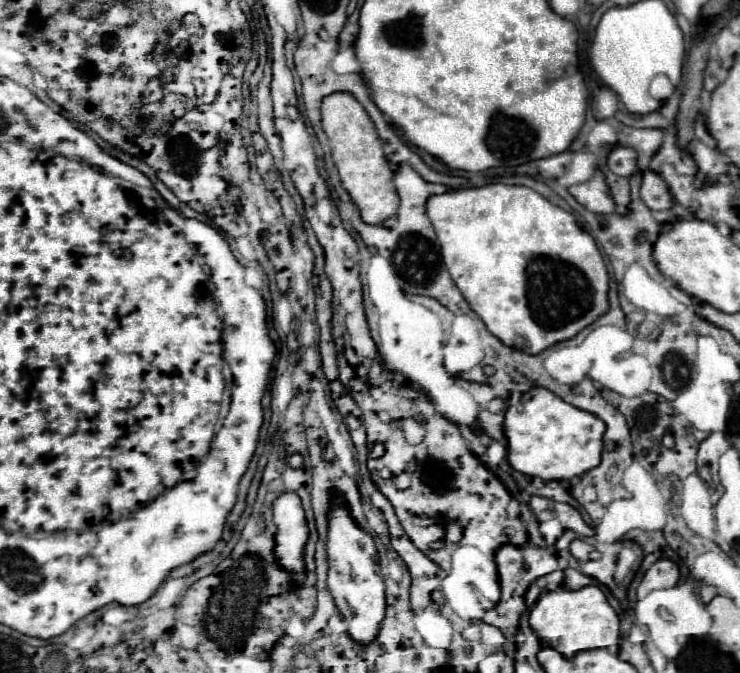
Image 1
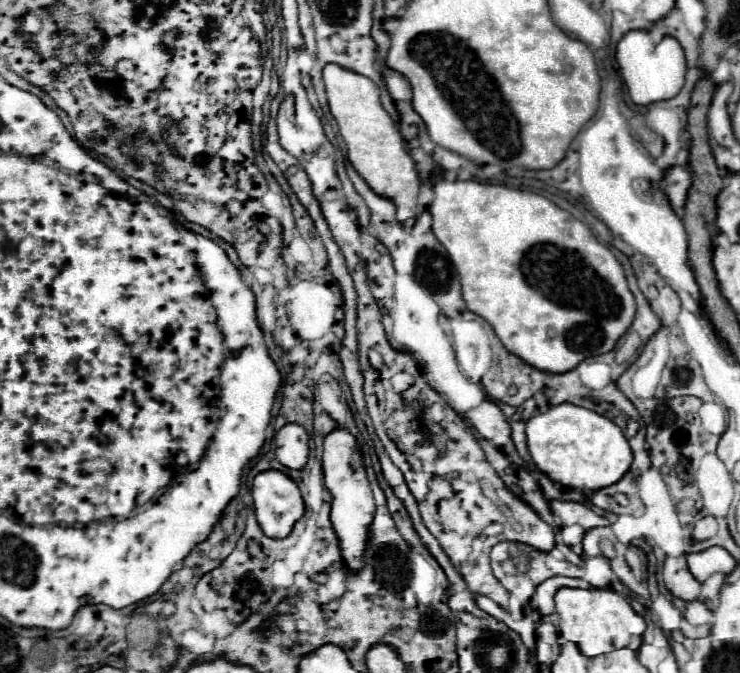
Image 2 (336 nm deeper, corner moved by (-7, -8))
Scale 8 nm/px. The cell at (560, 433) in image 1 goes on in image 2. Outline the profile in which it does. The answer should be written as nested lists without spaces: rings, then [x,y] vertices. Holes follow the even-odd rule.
[[[569,402],[551,406],[547,412],[527,420],[527,448],[543,474],[569,488],[599,490],[611,486],[621,480],[633,462],[631,448],[621,428],[609,418]]]

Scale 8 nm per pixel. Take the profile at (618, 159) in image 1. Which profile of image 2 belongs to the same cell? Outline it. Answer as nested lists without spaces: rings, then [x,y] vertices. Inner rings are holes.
[[[673,166],[663,176],[663,192],[673,208],[683,208],[687,190],[691,186],[691,172],[681,166]]]

